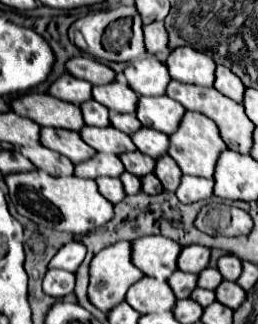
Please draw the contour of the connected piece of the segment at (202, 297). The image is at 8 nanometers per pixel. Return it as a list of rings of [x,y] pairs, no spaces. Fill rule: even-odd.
[[[198,287],[192,291],[190,297],[192,297],[196,303],[200,303],[202,307],[206,307],[206,305],[210,305],[210,303],[216,301],[216,297],[214,297],[212,291],[208,291],[208,289],[198,289]]]

